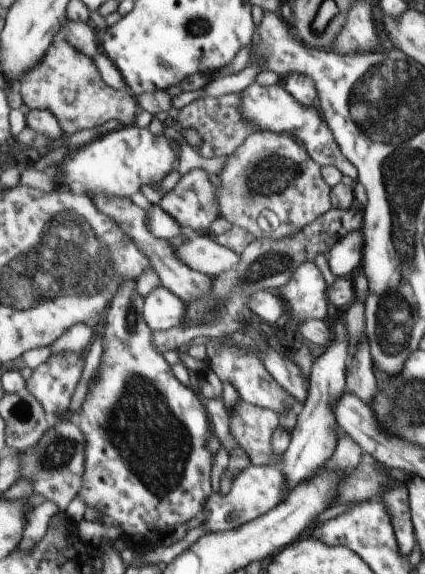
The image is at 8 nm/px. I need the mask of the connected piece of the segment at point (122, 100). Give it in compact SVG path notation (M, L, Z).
M62 30L58 35L56 41L49 53L46 54L44 60L40 66L32 70L19 85L23 100L30 109L49 110L53 112L59 119L61 119L62 128L64 128L66 134L72 136L78 134L82 130L92 130L92 128L98 128L98 126L104 126L106 122L115 119L121 122L124 126L136 125L136 118L142 111L137 96L129 91L119 91L110 87L104 80L102 80L102 74L96 66L94 58L86 56L84 52L76 49L76 46L72 46L68 42L68 36L66 32Z

